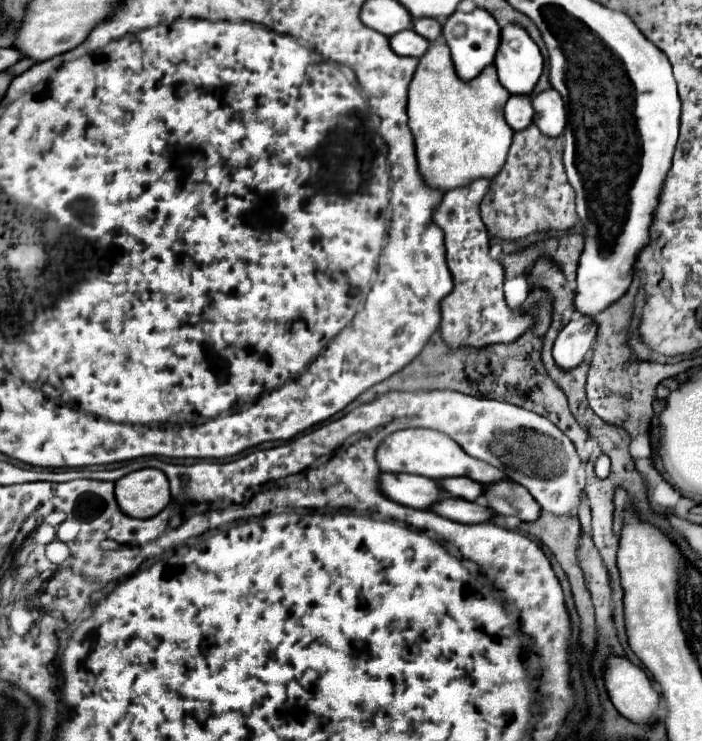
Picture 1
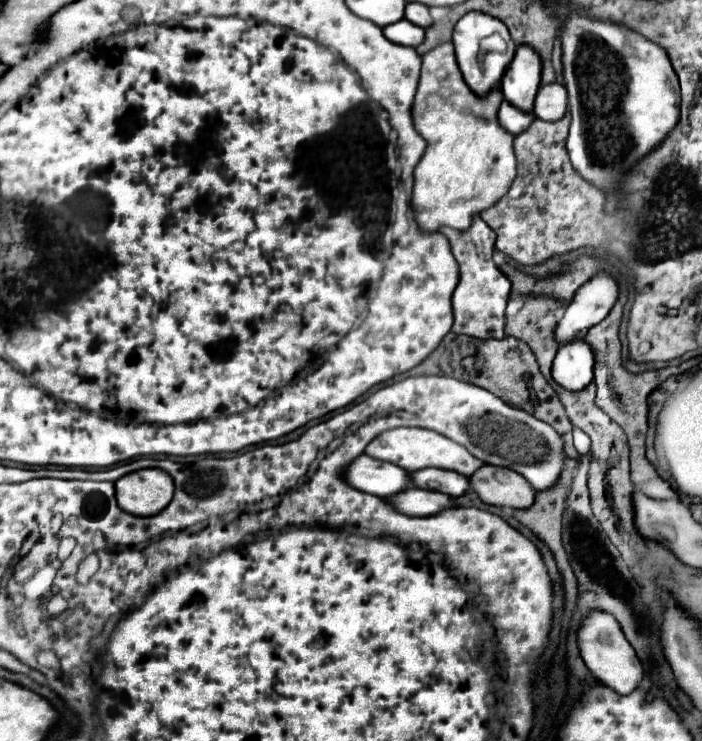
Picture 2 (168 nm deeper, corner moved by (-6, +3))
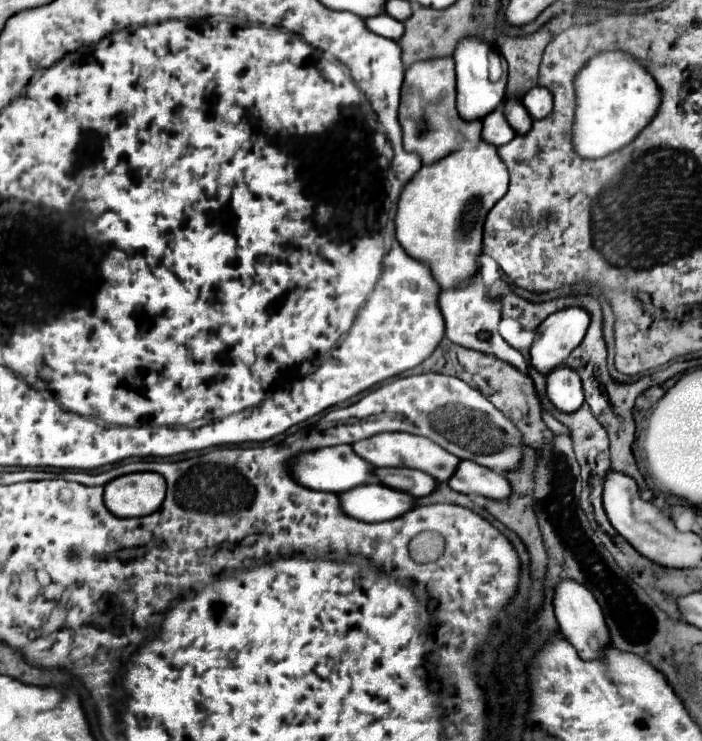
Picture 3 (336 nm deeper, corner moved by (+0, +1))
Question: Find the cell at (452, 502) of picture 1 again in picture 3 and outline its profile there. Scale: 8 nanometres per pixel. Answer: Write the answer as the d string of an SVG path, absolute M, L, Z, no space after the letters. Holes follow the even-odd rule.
M368 482L338 494L340 508L350 518L362 522L384 522L398 518L414 508L414 498L400 490L392 490L378 482Z

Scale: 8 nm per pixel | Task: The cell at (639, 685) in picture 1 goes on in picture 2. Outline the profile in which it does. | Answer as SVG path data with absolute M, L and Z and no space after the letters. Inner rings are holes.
M592 612L584 624L580 626L578 630L578 646L580 646L580 654L588 666L588 670L594 674L594 678L598 682L602 682L604 686L612 688L614 692L618 692L620 696L626 696L630 692L634 692L636 688L642 686L644 682L644 666L642 666L642 660L638 660L638 656L634 654L634 648L630 646L630 642L622 636L622 630L620 630L620 624L610 616L610 614L604 614L604 612ZM602 636L608 636L610 642L604 644L600 642Z

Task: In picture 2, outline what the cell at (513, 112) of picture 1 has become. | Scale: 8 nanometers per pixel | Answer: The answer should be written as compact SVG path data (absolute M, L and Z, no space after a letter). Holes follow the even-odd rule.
M504 100L502 106L500 106L500 110L498 110L498 120L500 120L500 124L508 132L520 134L520 132L524 132L532 124L534 114L532 112L524 112L524 110L518 110L518 108L514 108L514 104L508 104Z

